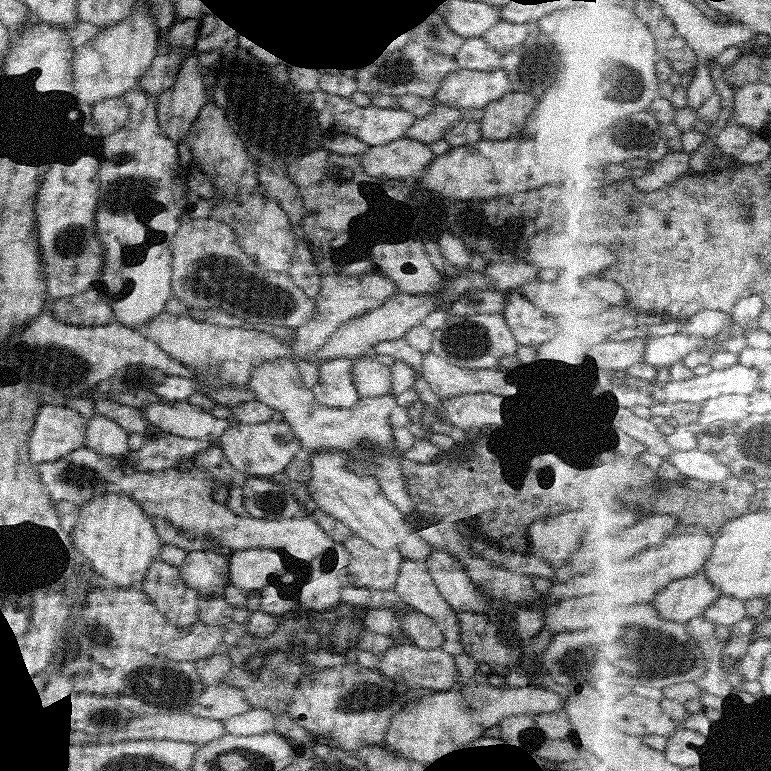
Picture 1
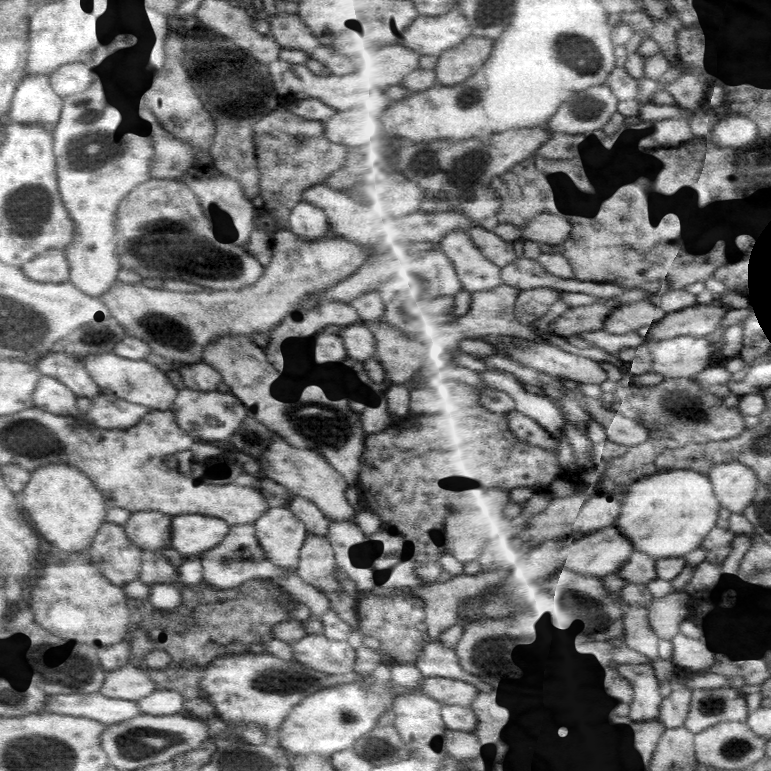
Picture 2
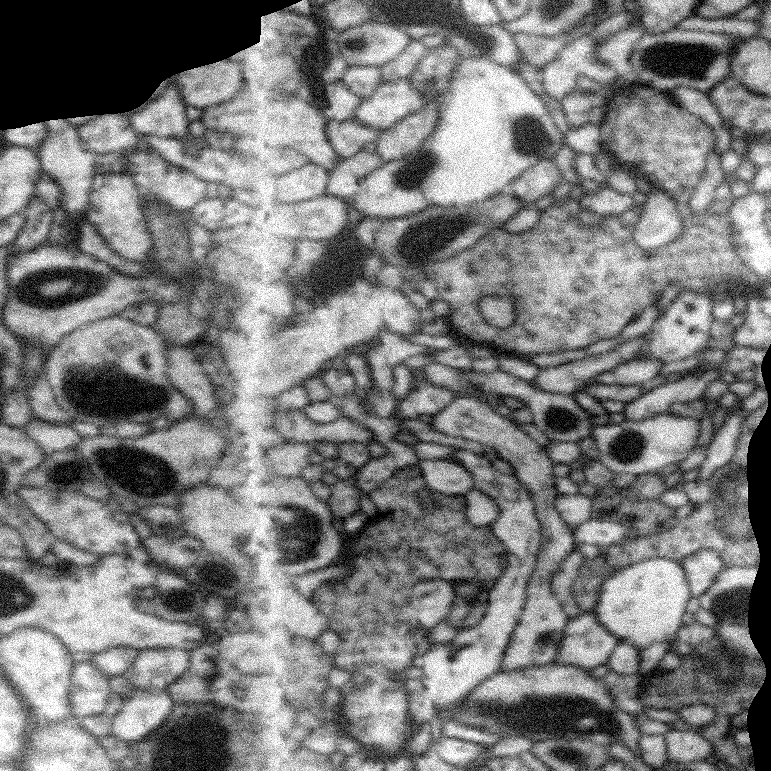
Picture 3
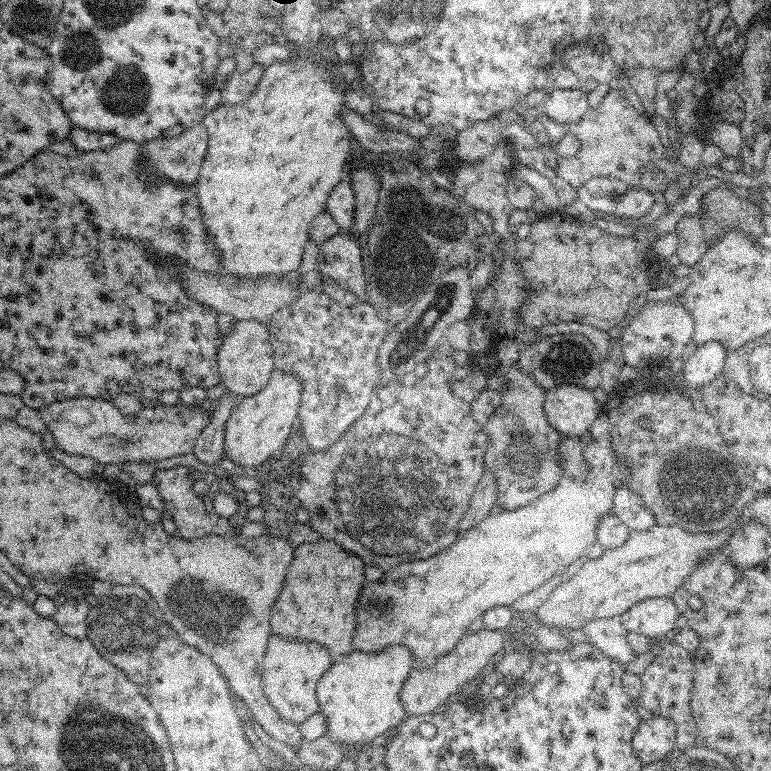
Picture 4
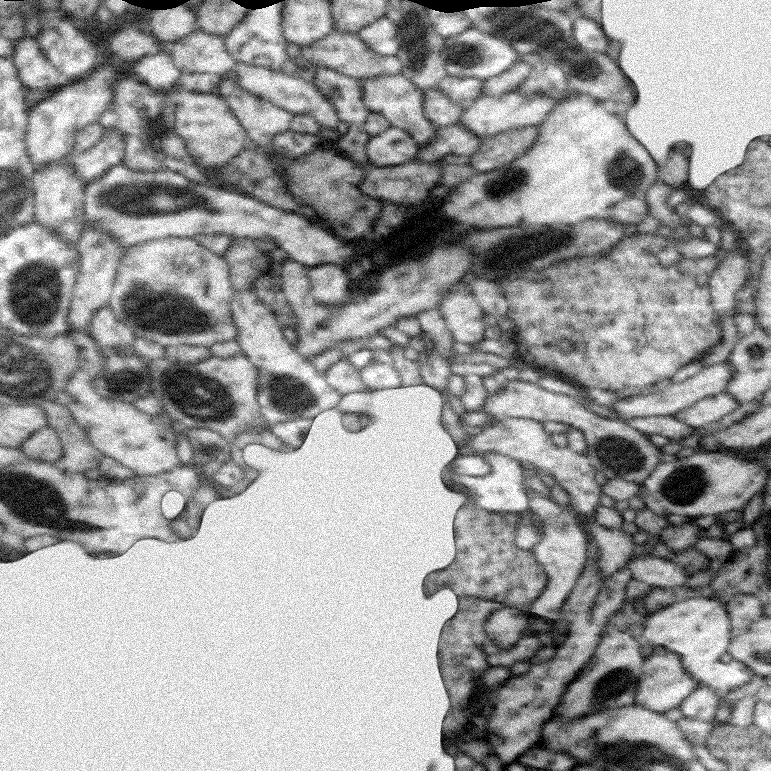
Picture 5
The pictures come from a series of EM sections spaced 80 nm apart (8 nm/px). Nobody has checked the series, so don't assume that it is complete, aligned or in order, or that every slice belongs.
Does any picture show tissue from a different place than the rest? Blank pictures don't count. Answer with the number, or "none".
4

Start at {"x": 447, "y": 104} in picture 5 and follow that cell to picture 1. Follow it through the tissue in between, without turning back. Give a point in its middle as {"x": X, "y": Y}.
{"x": 410, "y": 71}

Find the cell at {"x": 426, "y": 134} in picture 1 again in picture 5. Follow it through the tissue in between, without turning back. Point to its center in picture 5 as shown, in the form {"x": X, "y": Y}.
{"x": 452, "y": 140}

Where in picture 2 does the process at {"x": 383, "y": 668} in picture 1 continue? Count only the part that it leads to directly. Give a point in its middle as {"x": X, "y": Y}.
{"x": 336, "y": 656}

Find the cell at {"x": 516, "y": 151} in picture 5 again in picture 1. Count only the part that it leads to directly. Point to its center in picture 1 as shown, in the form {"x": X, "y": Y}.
{"x": 509, "y": 115}

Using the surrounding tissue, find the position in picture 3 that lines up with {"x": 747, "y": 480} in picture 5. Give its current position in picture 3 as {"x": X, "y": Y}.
{"x": 694, "y": 433}

